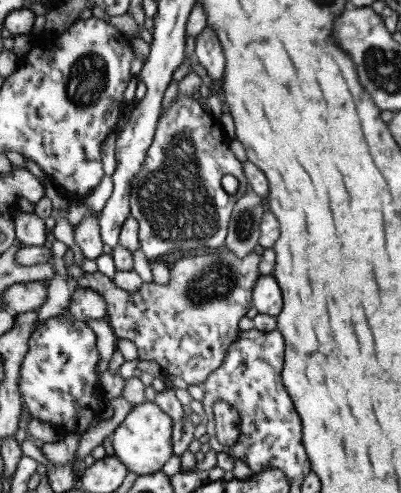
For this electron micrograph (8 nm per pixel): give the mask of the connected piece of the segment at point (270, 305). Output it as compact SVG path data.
M272 275L256 277L251 290L251 306L260 314L275 317L281 309L281 292L278 283Z

